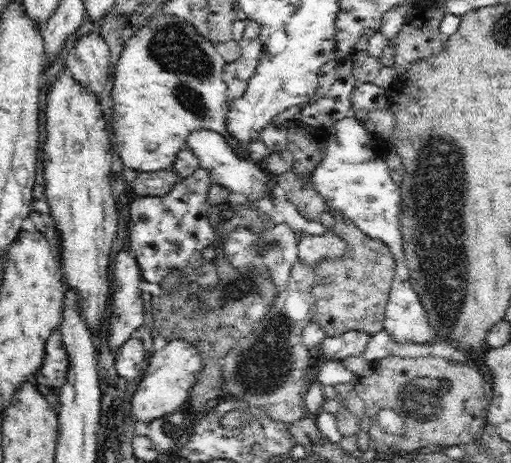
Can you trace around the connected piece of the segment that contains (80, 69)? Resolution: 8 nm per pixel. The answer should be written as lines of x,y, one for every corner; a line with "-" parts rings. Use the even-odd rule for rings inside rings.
92,32
77,39
69,51
65,67
74,80
86,90
100,97
110,75
110,48
98,32

